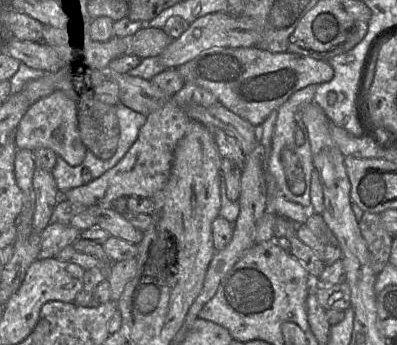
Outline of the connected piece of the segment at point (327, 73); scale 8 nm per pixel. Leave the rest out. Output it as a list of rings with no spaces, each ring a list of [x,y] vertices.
[[[259,46],[211,48],[177,69],[186,83],[208,89],[220,104],[257,127],[293,93],[309,84],[328,82],[334,75],[327,61],[288,51],[274,53]]]

